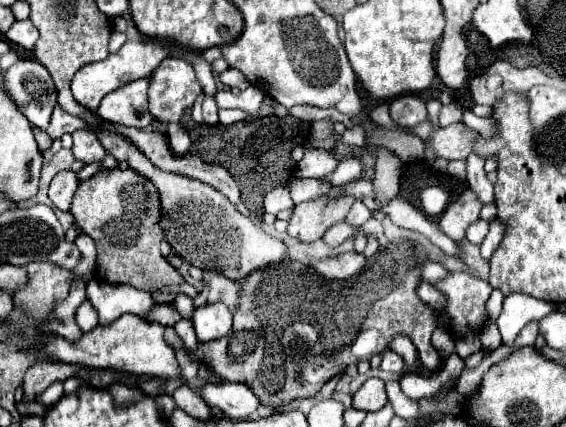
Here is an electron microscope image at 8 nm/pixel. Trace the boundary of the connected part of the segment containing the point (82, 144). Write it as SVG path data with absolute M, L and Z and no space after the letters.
M88 128L76 130L76 132L72 134L72 138L74 138L74 148L72 148L72 152L74 152L76 160L80 160L80 162L84 162L84 164L90 164L90 162L98 162L98 160L102 160L102 158L106 156L106 150L104 150L102 144L98 142L96 134L90 132Z

